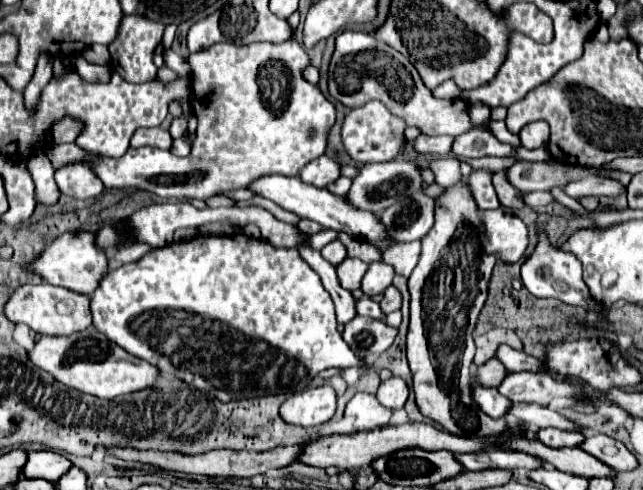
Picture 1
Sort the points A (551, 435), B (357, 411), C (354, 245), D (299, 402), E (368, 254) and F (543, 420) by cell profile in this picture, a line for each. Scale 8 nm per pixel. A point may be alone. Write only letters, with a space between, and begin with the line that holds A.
A
B
C E
D
F

